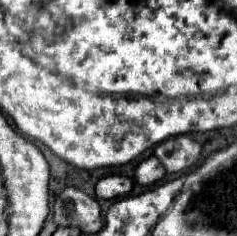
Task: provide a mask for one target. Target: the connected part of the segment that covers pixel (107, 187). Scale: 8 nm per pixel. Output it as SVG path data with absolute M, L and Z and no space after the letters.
M107 176L107 178L101 178L95 186L95 194L97 198L119 198L119 196L127 196L131 194L133 190L133 180L127 178L127 176Z

